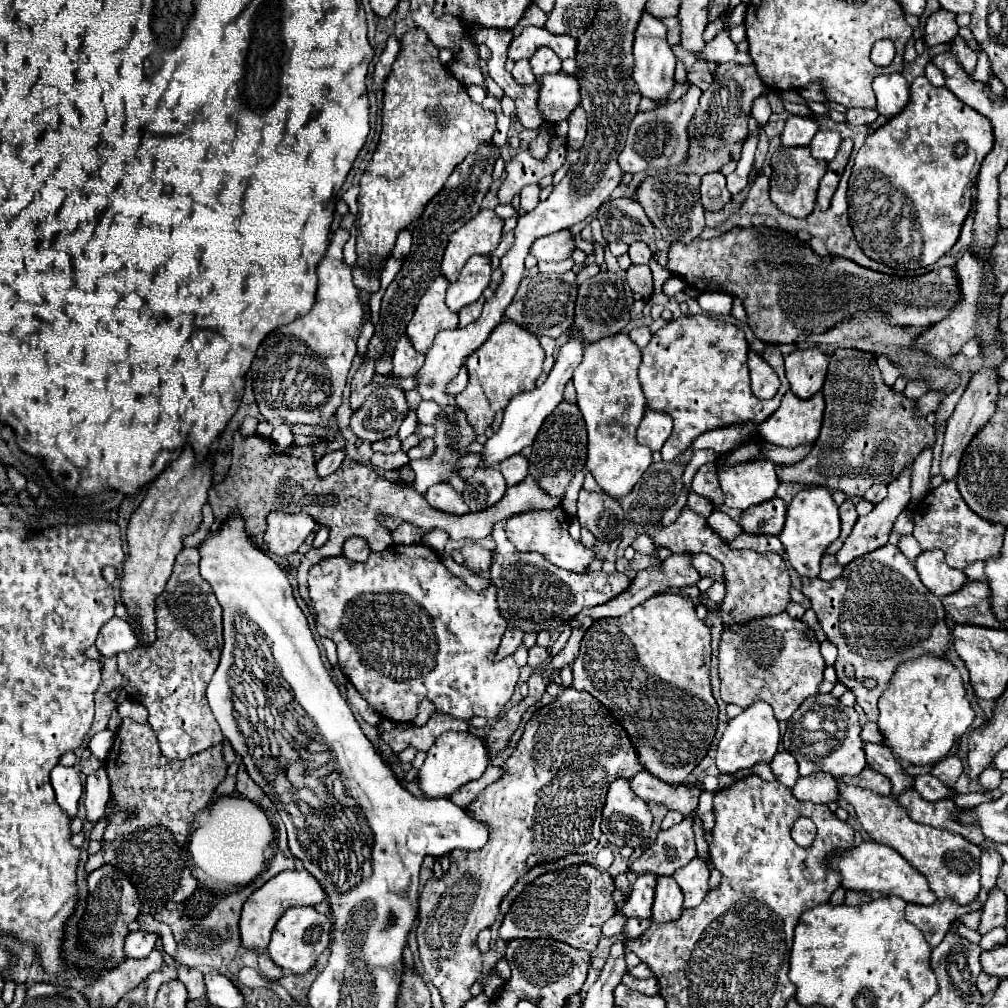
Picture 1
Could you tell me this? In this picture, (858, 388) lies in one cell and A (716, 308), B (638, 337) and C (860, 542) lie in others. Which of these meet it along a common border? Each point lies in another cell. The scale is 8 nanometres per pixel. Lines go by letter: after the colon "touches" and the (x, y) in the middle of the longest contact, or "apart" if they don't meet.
A: apart
B: apart
C: touches (900, 474)

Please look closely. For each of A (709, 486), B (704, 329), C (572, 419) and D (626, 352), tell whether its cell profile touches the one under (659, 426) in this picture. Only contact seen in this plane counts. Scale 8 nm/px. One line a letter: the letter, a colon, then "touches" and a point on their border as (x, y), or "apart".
A: apart
B: touches (672, 423)
C: apart
D: touches (636, 434)

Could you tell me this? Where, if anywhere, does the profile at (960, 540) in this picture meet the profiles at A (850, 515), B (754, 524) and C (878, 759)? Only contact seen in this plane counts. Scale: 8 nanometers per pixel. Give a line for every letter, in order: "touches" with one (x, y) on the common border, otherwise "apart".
A: apart
B: apart
C: apart

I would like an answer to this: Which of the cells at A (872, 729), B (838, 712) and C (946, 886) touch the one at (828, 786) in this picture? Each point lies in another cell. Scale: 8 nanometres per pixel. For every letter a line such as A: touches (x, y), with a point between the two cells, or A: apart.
A: apart
B: touches (823, 772)
C: touches (838, 790)

